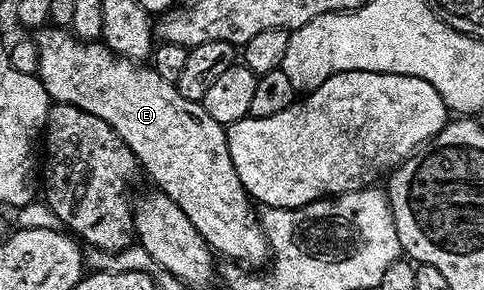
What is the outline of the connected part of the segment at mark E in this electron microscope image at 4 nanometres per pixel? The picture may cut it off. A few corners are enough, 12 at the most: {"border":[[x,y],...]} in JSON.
{"border":[[40,28],[53,103],[106,120],[217,255],[269,261],[225,123],[151,65]]}

